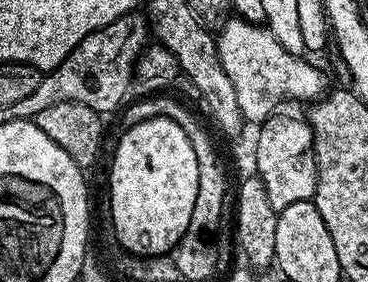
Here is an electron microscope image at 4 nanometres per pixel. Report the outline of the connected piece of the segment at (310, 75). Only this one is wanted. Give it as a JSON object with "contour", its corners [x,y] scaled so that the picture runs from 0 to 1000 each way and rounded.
{"contour":[[[633,57],[598,106],[587,124],[595,213],[606,227],[606,255],[628,270],[655,415],[668,436],[717,433],[761,379],[753,372],[774,344],[840,369],[886,330],[880,270],[861,262],[845,223],[826,220],[826,202],[780,184],[780,170],[769,170],[769,156],[758,156],[758,142],[747,142],[747,128],[717,89]]]}

